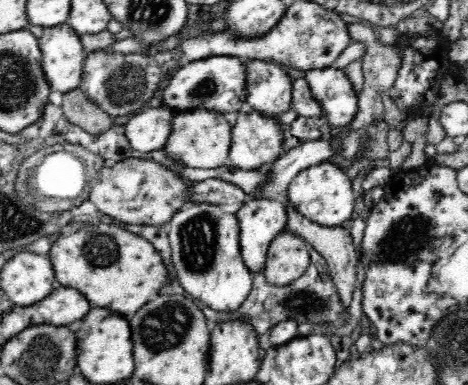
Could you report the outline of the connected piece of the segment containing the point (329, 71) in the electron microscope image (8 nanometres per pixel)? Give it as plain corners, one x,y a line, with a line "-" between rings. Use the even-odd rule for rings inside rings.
331,65
307,70
302,74
311,86
311,93
317,96
317,100
325,110
325,117
320,121
332,128
347,127
359,111
359,102
357,91
353,89
353,83
345,75
345,71

